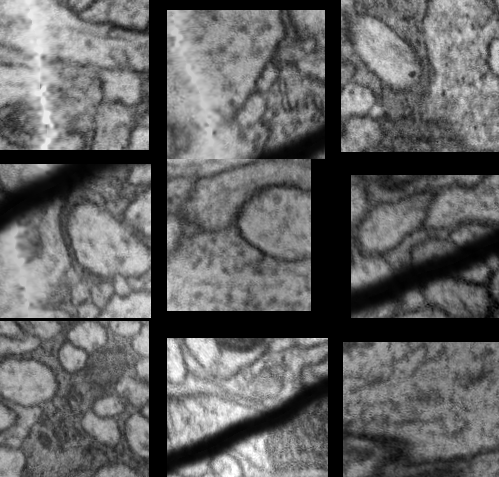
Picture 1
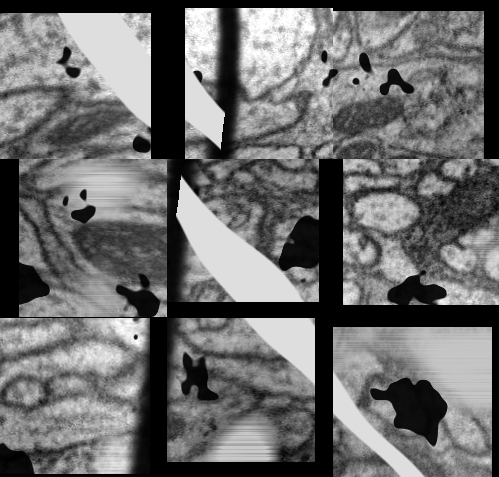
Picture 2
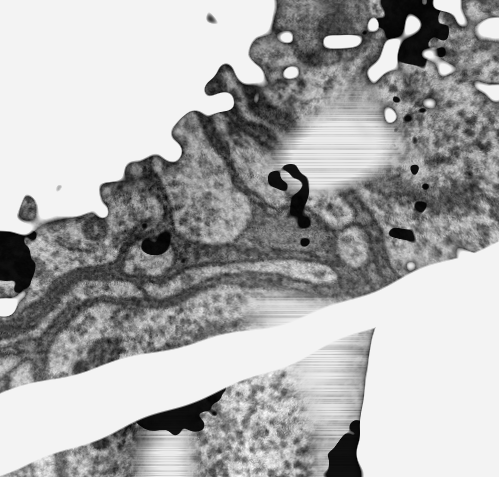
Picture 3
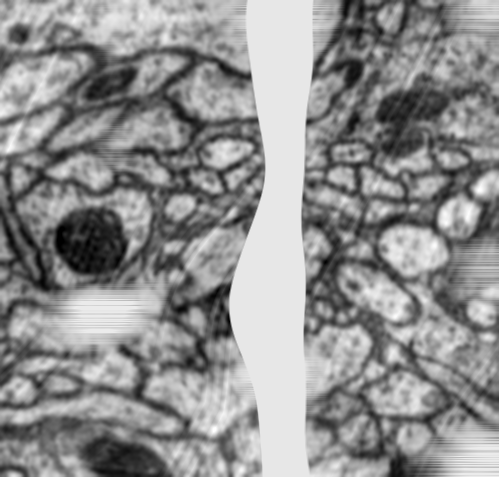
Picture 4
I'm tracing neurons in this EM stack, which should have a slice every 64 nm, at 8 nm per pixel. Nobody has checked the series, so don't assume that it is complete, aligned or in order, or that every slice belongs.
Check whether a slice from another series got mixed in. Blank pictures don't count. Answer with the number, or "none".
3

